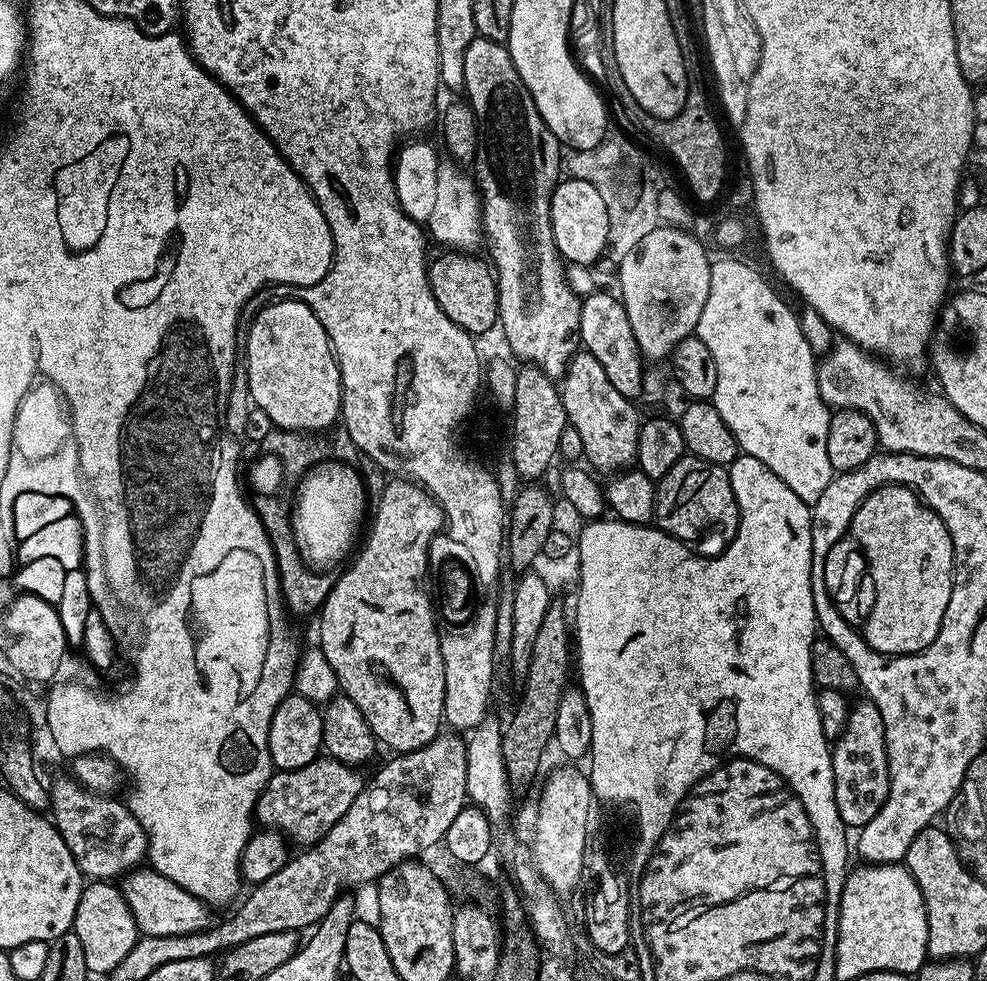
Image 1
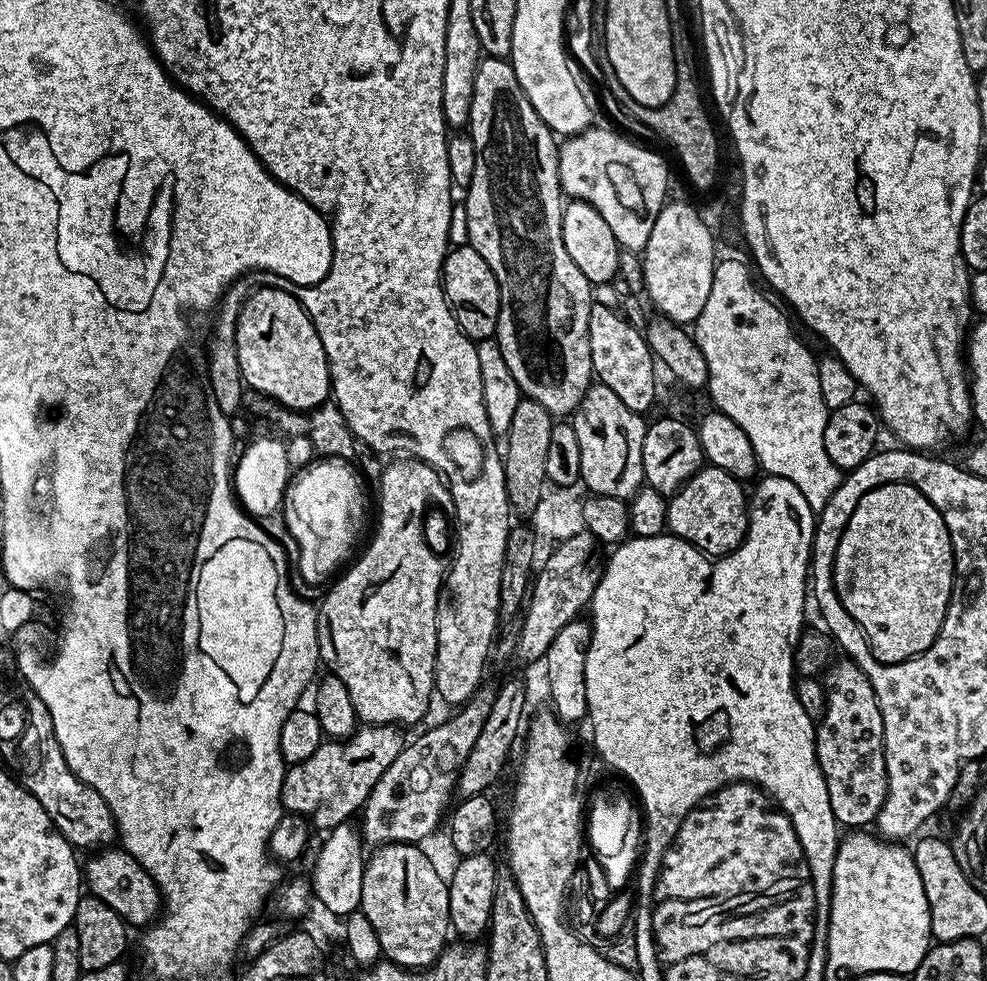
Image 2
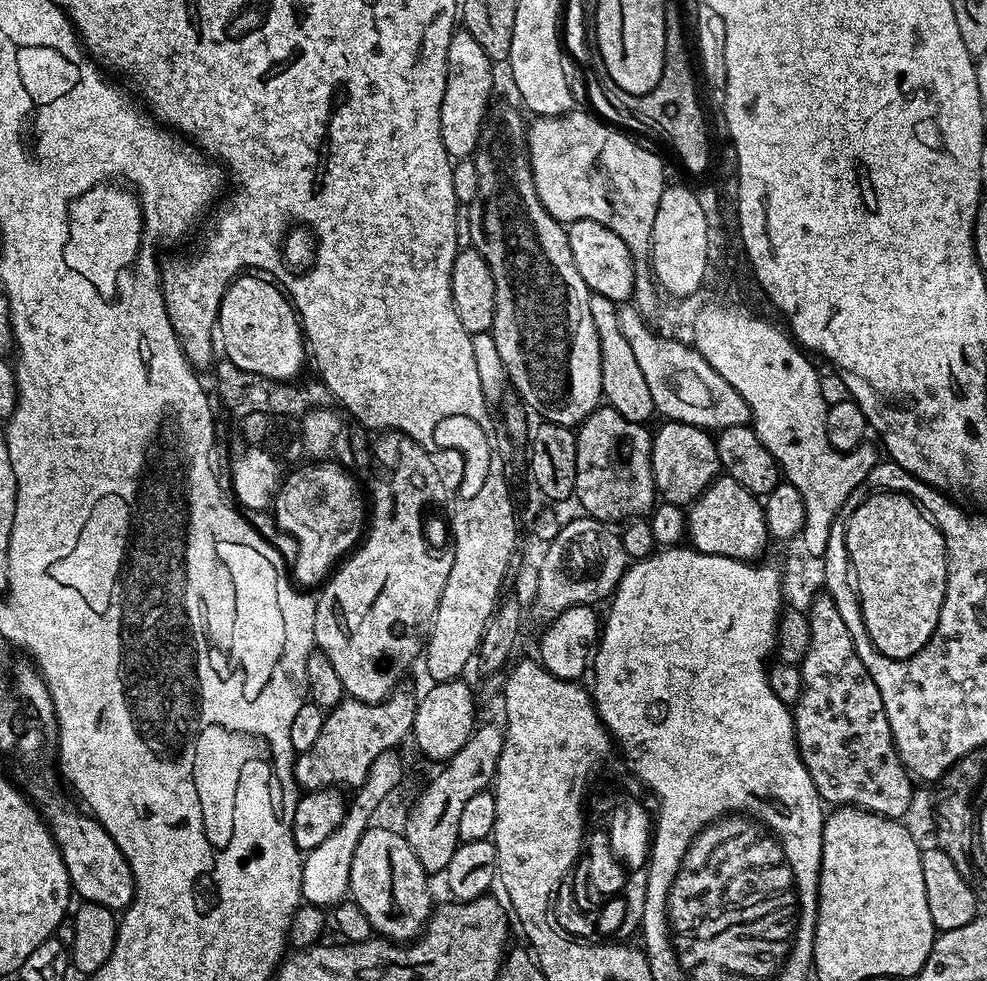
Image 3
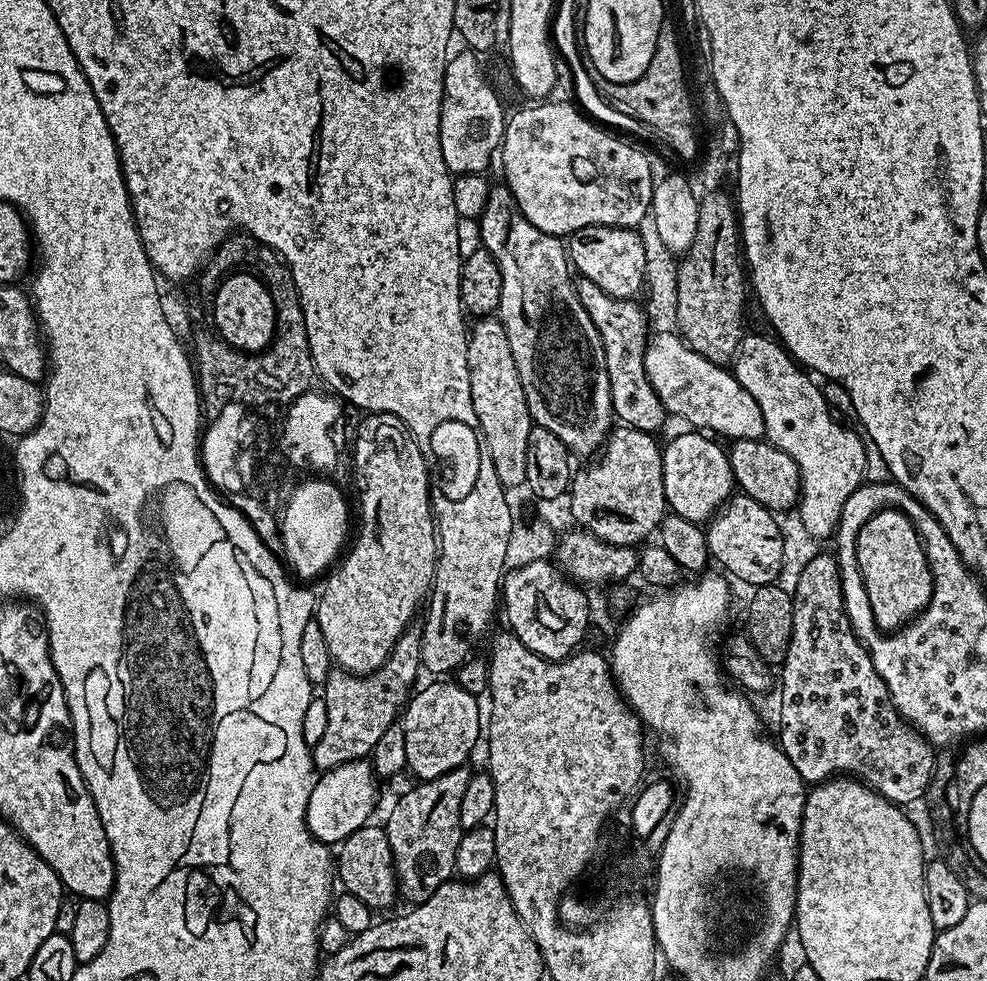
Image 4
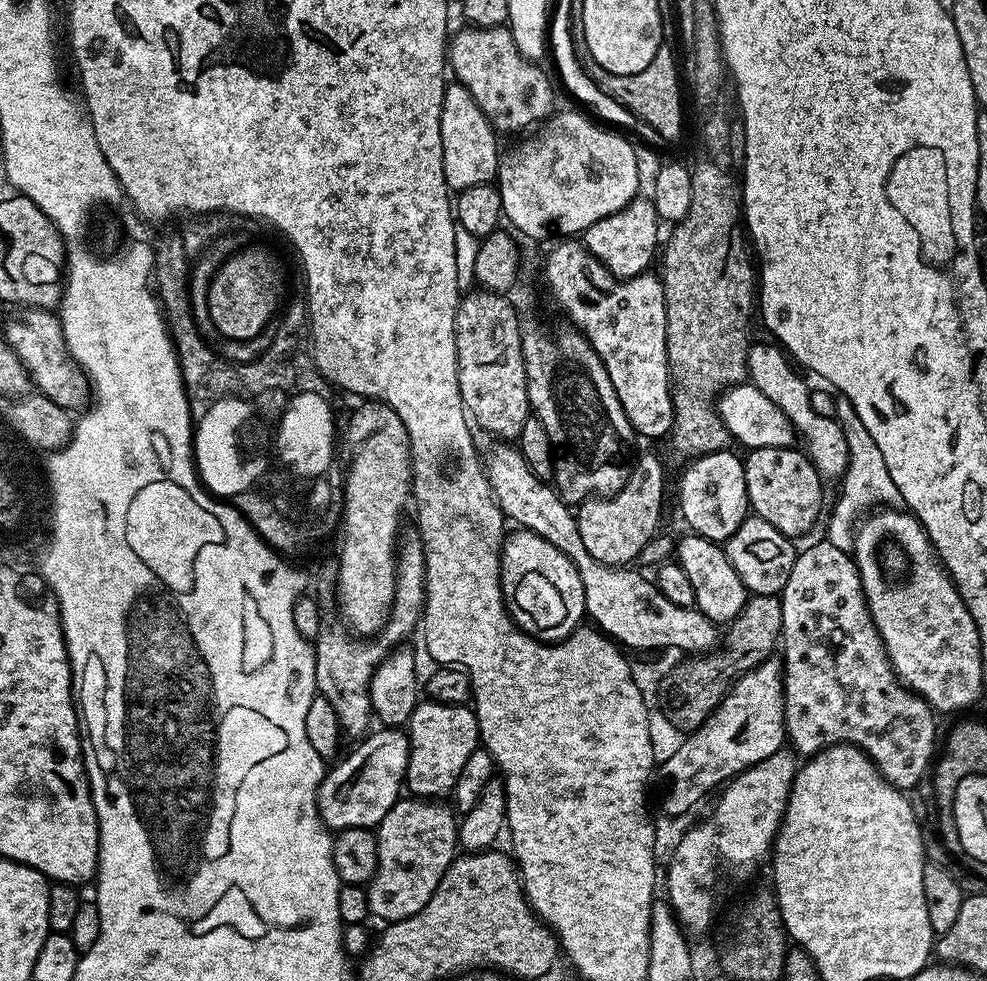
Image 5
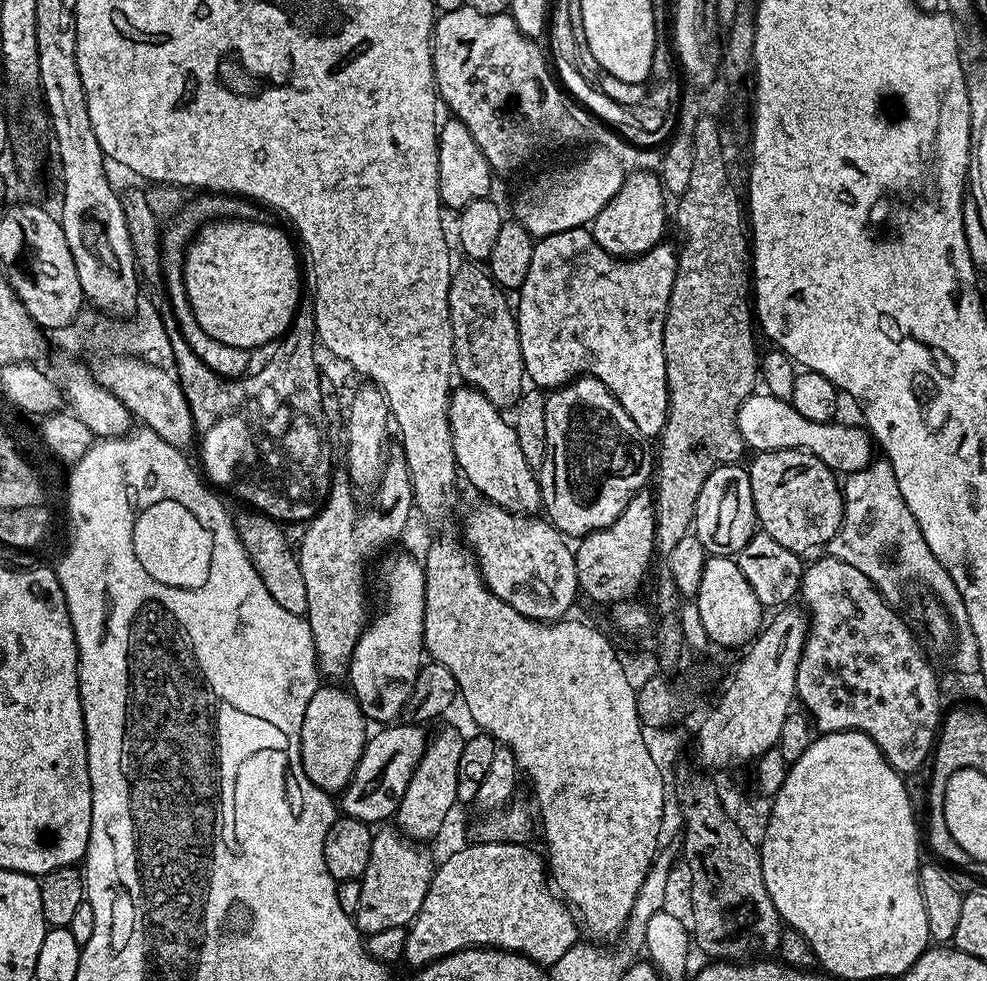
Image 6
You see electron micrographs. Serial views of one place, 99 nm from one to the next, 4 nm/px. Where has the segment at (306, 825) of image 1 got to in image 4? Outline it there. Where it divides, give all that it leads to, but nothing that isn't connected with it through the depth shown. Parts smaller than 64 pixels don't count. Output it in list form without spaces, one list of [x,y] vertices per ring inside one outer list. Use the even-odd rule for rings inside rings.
[[[413,622],[398,638],[388,660],[375,672],[357,674],[333,667],[322,685],[322,699],[326,702],[326,730],[318,742],[311,745],[312,762],[317,769],[337,768],[351,760],[371,757],[374,746],[390,726],[397,723],[405,704],[414,692],[412,683],[422,672],[420,642],[422,628]]]

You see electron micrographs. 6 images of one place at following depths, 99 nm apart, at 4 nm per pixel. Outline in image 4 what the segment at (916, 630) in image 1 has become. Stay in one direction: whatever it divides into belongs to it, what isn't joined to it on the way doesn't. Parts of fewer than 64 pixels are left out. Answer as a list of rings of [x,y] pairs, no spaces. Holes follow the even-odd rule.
[[[895,508],[876,512],[863,524],[856,549],[876,627],[884,632],[893,632],[919,616],[932,597],[932,575],[924,544],[908,515]]]

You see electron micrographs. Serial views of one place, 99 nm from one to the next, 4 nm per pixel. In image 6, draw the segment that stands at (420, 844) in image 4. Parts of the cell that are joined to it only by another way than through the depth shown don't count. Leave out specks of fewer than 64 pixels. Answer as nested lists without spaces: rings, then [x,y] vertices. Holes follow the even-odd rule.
[[[388,826],[375,829],[370,858],[365,872],[359,878],[362,898],[358,902],[354,919],[358,931],[369,937],[382,930],[407,929],[426,898],[426,890],[430,886],[434,871],[434,859],[432,860],[431,854],[424,849],[427,847],[409,839],[396,826],[384,827]]]

